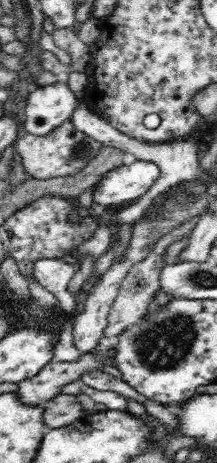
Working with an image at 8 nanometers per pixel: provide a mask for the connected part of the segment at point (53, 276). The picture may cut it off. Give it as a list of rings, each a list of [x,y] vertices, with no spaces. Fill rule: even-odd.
[[[44,258],[34,262],[33,275],[38,283],[47,289],[58,301],[58,308],[71,315],[75,309],[75,301],[68,290],[68,283],[74,277],[76,265],[68,265],[60,258]]]

